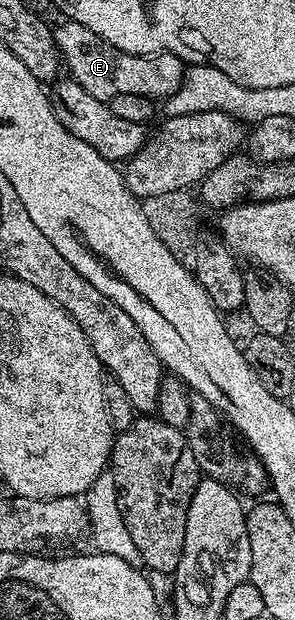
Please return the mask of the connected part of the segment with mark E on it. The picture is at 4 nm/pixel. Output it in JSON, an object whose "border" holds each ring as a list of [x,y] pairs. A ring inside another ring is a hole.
{"border":[[[64,20],[61,23],[60,27],[58,25],[55,27],[54,33],[56,36],[56,46],[60,50],[63,65],[66,67],[70,77],[78,84],[82,84],[82,88],[86,92],[90,92],[90,96],[94,96],[98,100],[107,103],[114,96],[122,96],[126,92],[131,92],[134,96],[146,96],[153,100],[165,100],[178,92],[180,85],[182,85],[186,73],[184,59],[169,53],[150,55],[122,52],[118,48],[114,48],[114,44],[102,40],[102,36],[90,32],[90,28],[86,28],[86,24],[78,24],[71,20]]]}

